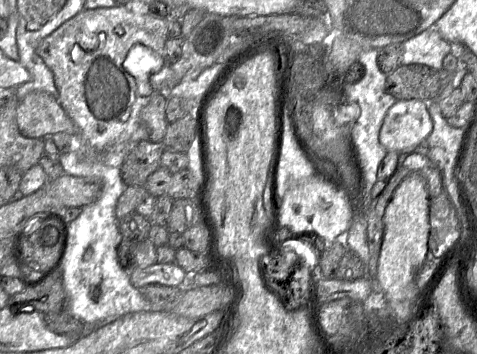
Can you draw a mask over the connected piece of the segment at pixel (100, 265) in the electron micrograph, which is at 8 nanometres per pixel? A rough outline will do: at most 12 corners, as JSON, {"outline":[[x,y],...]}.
{"outline":[[51,136],[63,174],[100,185],[66,224],[70,316],[110,323],[155,310],[119,263],[119,165]]}

